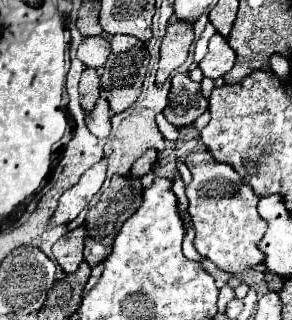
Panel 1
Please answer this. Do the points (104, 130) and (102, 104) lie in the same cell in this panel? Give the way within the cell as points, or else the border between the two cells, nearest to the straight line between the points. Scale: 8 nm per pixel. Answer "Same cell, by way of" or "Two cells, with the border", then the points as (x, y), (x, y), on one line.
Same cell, by way of (101, 117)

